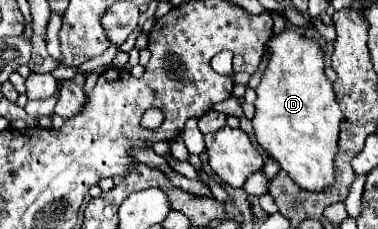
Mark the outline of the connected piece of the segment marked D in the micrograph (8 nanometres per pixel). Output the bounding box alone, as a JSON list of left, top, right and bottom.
[253,30,341,192]

